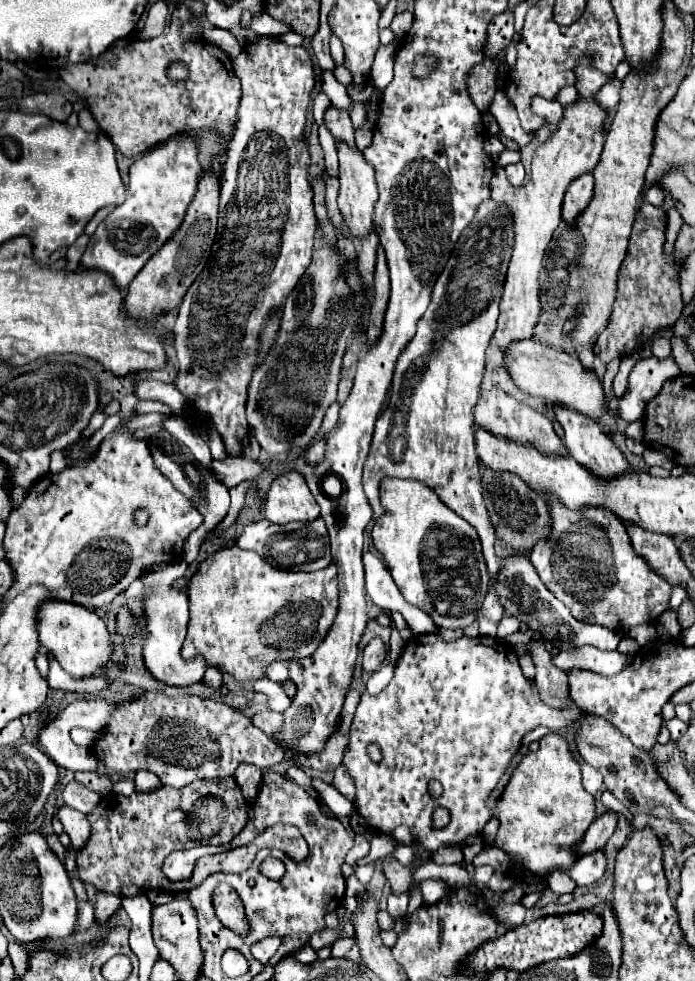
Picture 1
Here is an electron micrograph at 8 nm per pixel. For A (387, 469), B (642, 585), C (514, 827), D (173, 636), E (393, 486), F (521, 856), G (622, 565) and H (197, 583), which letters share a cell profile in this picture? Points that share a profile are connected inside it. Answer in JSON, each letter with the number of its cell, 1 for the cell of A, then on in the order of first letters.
{"A":1,"B":2,"C":3,"D":4,"E":5,"F":3,"G":2,"H":6}

